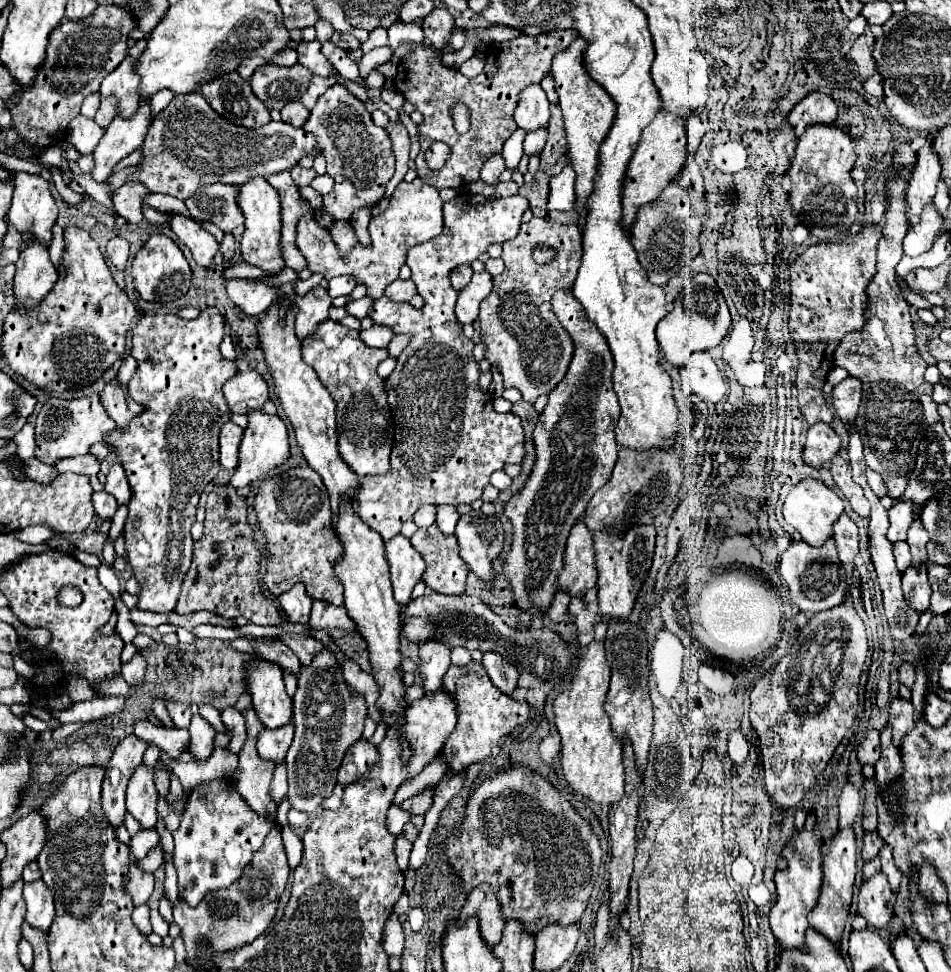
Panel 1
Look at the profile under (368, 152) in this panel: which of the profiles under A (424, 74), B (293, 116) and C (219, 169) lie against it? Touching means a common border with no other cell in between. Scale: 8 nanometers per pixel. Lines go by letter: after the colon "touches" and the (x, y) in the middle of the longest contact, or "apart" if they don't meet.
A: apart
B: touches (307, 118)
C: touches (312, 134)

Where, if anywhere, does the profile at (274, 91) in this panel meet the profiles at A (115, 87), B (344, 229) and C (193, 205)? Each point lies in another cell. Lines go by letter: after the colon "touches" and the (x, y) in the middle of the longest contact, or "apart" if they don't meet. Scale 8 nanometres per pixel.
A: apart
B: apart
C: apart

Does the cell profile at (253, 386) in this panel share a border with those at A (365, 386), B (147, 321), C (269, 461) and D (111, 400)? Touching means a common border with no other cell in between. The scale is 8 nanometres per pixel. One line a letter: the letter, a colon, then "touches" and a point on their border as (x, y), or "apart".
A: apart
B: touches (223, 394)
C: touches (254, 409)
D: apart

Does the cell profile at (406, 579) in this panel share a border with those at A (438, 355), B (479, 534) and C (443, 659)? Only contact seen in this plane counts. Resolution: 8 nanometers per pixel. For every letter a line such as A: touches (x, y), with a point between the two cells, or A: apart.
A: touches (392, 537)
B: apart
C: apart

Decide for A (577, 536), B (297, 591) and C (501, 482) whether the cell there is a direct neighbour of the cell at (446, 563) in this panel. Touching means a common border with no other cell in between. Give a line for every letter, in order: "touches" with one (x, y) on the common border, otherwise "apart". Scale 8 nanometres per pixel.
A: apart
B: apart
C: apart

